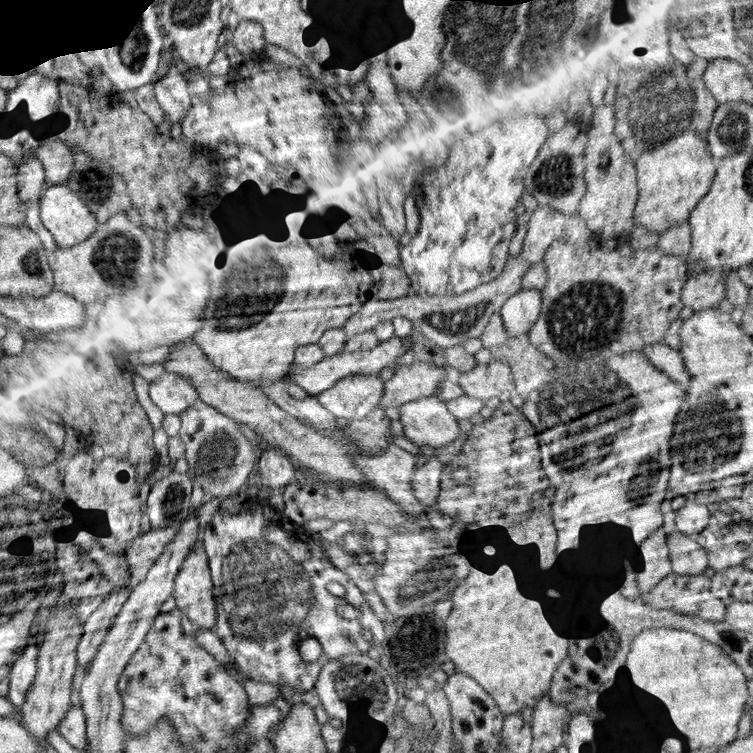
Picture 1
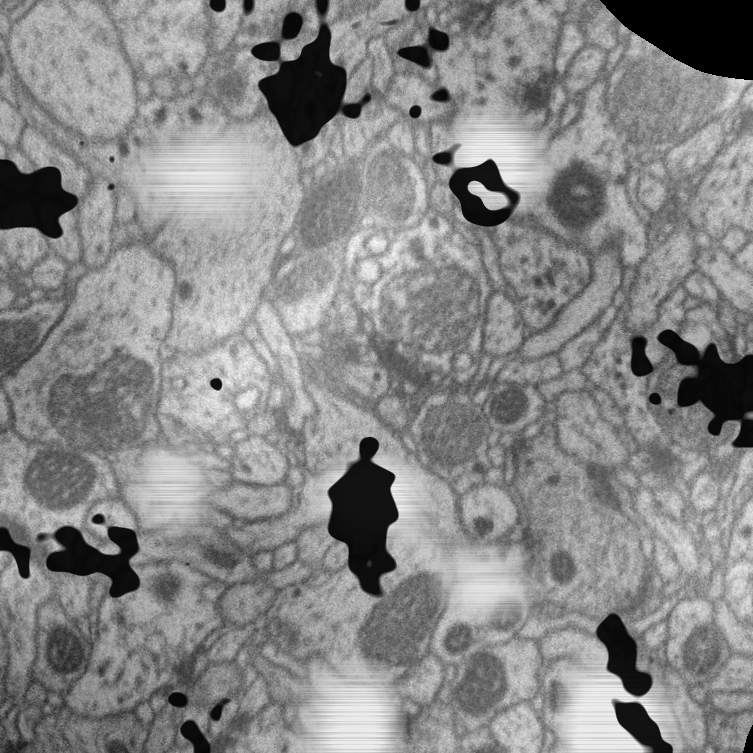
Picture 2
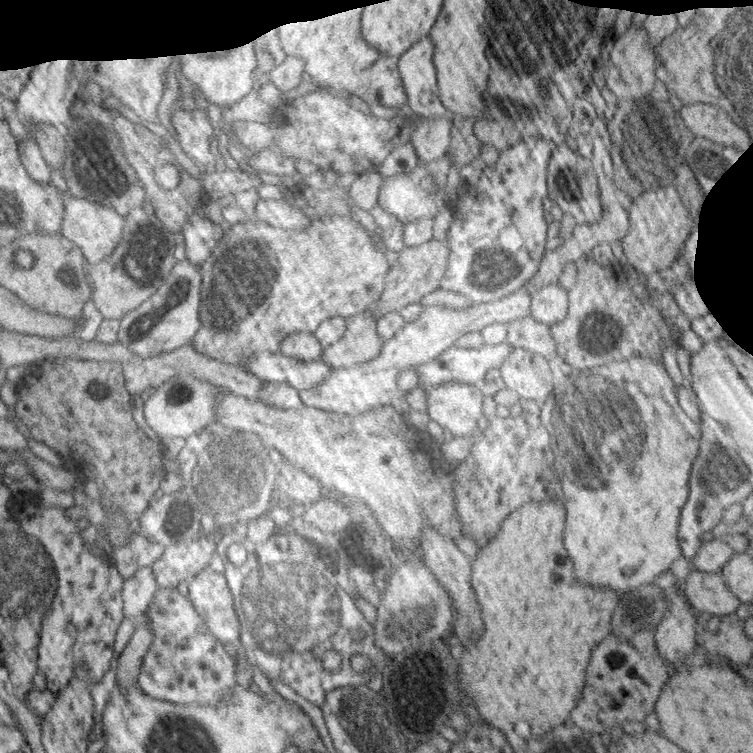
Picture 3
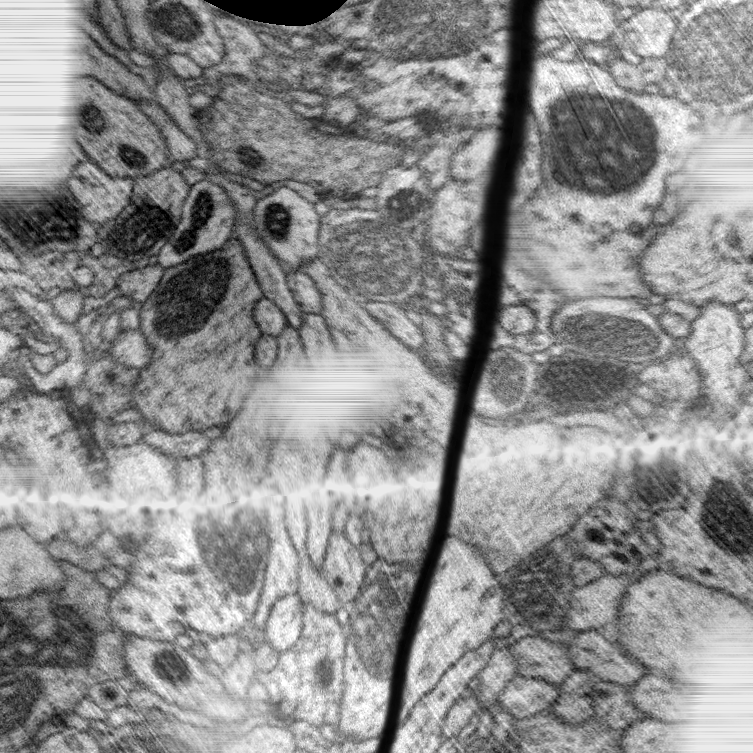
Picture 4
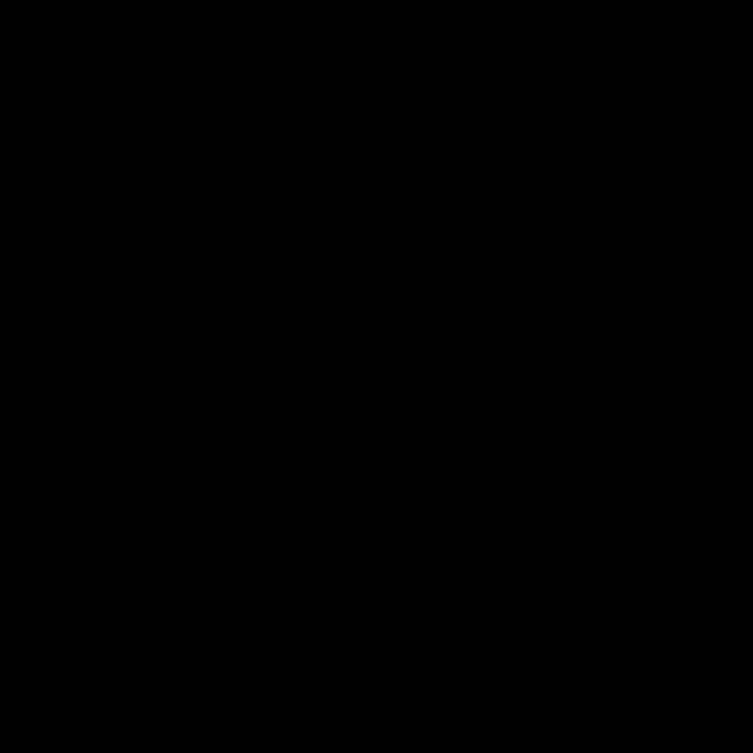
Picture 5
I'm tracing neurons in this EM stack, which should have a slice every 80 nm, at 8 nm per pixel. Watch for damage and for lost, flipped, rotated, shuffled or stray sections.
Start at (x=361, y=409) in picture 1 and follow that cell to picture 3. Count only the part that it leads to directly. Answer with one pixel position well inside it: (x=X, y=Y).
(x=352, y=392)

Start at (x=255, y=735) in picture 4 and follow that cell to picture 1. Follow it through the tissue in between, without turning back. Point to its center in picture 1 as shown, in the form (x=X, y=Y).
(x=675, y=177)

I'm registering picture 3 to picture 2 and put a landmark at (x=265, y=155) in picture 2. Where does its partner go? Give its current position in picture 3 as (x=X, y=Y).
(x=515, y=716)

